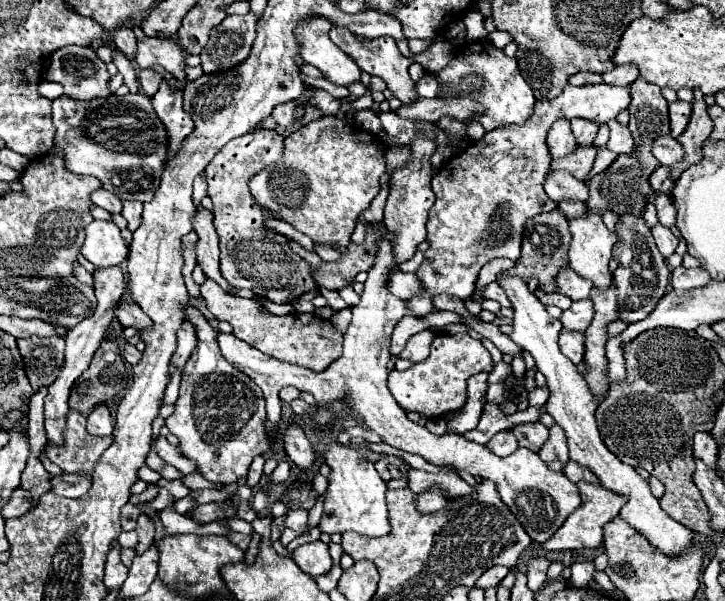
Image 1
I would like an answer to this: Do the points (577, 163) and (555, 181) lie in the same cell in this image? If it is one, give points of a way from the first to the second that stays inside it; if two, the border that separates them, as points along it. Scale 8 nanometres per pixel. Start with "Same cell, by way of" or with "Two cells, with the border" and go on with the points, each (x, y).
Two cells, with the border (551, 169), (553, 171), (559, 169), (567, 170), (570, 174), (572, 174), (574, 178), (584, 181)

